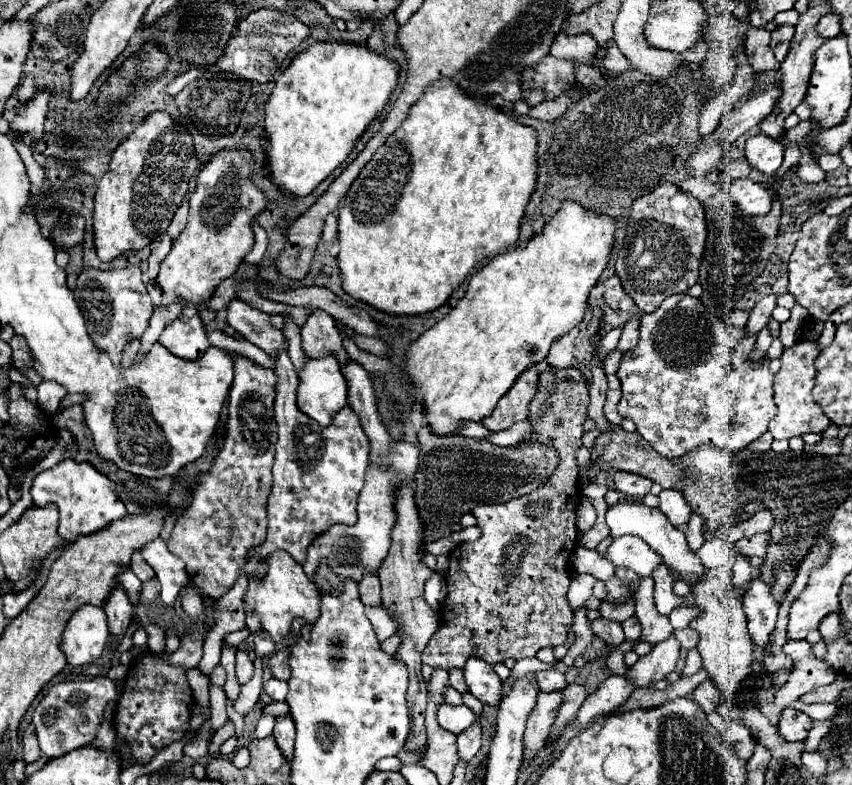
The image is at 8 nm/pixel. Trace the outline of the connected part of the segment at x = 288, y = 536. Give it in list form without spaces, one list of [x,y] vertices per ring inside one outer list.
[[[279,351],[273,361],[275,361],[275,377],[277,377],[275,421],[277,421],[279,431],[277,431],[275,463],[271,469],[273,487],[271,487],[271,495],[267,499],[269,525],[267,525],[267,539],[261,545],[261,551],[247,565],[247,575],[251,575],[251,571],[259,569],[259,555],[269,555],[271,551],[277,551],[277,549],[283,549],[283,551],[295,555],[295,559],[299,559],[299,563],[303,563],[307,559],[309,545],[323,531],[327,531],[329,527],[333,527],[337,523],[353,525],[357,521],[357,499],[365,485],[367,469],[371,465],[371,443],[361,427],[357,413],[351,407],[345,407],[343,411],[339,411],[339,415],[335,415],[335,421],[329,427],[321,427],[319,423],[315,423],[309,415],[299,411],[299,407],[297,407],[295,393],[297,393],[299,377],[295,375],[295,369],[291,367],[291,359],[287,359],[287,351]]]

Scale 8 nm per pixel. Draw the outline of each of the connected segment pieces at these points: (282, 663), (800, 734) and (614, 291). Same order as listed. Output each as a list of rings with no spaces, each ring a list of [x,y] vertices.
[[[285,647],[269,657],[269,671],[271,671],[271,675],[273,675],[275,679],[287,681],[287,679],[291,677],[288,664],[289,653],[289,648]]]
[[[787,707],[779,719],[779,735],[785,741],[803,741],[809,735],[813,719],[803,711]]]
[[[611,275],[609,279],[603,281],[603,285],[605,285],[605,301],[607,301],[609,307],[615,309],[619,305],[619,301],[625,297],[625,291],[621,287],[621,281],[619,281],[617,275]]]

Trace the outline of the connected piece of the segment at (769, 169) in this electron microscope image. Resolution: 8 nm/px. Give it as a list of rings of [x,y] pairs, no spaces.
[[[757,133],[747,139],[745,155],[753,169],[765,175],[773,175],[783,163],[783,149],[783,143],[777,139],[767,139],[767,135]]]

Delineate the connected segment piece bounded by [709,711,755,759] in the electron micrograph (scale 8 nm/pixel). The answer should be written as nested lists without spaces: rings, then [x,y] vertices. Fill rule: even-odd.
[[[717,711],[711,713],[709,719],[711,719],[711,725],[721,731],[723,739],[735,747],[735,751],[737,751],[737,755],[739,755],[741,759],[749,759],[749,757],[753,755],[755,739],[751,737],[751,731],[745,727],[745,723],[725,721]]]

